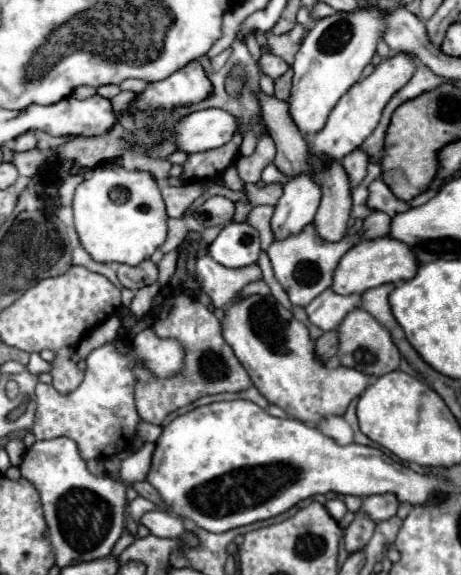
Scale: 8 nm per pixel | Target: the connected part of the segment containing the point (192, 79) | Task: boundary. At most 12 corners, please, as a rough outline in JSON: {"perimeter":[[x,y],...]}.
{"perimeter":[[198,61],[150,83],[140,109],[172,109],[206,99],[212,85]]}

